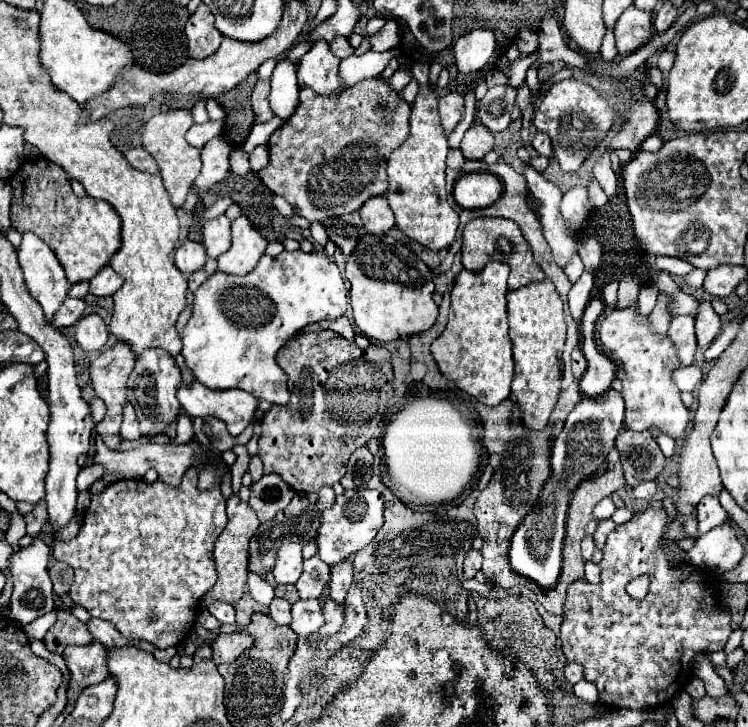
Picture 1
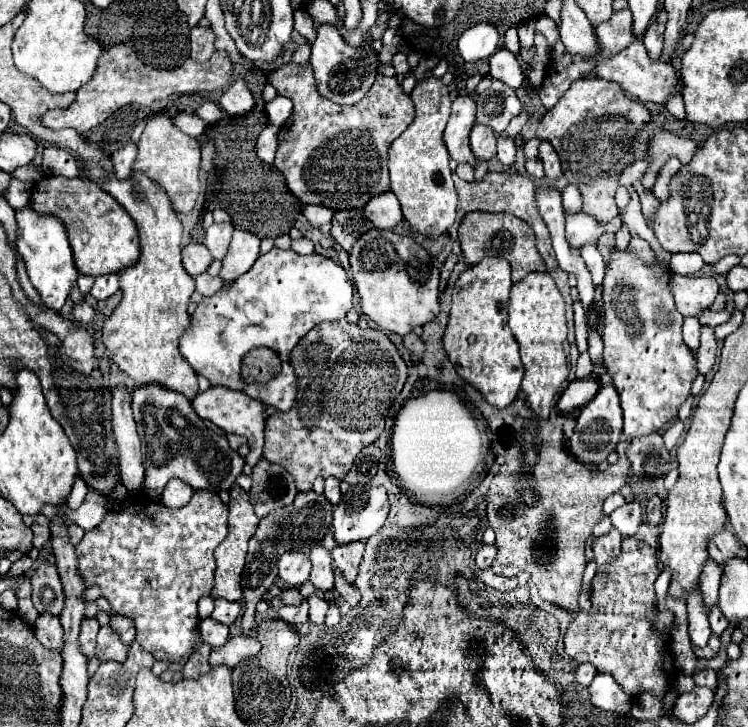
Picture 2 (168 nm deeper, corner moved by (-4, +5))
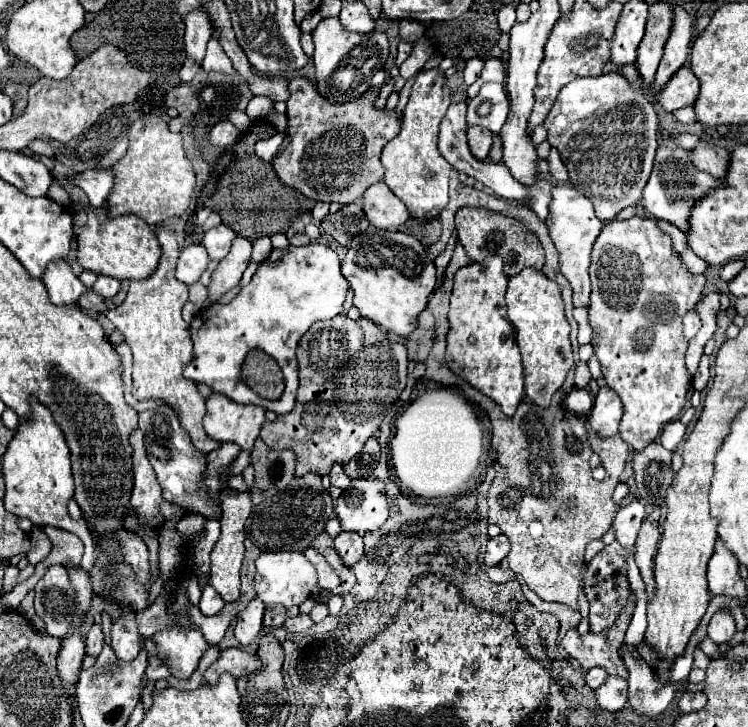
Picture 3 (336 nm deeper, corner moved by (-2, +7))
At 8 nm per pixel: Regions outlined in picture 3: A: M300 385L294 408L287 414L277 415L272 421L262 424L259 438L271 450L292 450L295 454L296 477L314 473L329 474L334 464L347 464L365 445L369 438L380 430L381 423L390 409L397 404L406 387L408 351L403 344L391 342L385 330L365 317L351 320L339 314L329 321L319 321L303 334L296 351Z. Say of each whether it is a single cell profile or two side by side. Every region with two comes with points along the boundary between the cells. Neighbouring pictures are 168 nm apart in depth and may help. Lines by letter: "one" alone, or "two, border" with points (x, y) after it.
A: one

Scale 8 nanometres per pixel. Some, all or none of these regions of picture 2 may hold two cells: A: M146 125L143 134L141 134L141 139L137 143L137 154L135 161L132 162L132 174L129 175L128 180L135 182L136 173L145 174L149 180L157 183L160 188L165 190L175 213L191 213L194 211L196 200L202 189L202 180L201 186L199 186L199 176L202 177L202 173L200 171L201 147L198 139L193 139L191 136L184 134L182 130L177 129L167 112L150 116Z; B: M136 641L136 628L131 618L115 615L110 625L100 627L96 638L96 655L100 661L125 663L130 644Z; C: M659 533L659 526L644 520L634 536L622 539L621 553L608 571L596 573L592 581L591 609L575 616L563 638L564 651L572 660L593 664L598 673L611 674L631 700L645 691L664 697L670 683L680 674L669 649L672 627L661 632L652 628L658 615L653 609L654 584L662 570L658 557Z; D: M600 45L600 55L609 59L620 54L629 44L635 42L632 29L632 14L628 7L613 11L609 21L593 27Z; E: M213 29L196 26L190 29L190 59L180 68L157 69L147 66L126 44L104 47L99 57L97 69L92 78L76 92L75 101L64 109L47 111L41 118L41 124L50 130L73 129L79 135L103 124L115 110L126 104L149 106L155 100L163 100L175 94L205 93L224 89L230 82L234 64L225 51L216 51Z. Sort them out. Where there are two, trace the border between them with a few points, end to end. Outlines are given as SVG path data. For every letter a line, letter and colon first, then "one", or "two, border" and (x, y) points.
A: one
B: two, border (110, 625), (121, 640), (129, 645)
C: one
D: one
E: two, border (216, 51), (202, 62), (190, 59)

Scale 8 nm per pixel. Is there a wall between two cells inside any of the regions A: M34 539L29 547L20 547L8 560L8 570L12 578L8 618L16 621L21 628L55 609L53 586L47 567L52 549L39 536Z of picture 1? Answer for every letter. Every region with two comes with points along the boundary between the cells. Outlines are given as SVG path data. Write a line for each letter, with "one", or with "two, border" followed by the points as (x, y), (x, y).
A: one

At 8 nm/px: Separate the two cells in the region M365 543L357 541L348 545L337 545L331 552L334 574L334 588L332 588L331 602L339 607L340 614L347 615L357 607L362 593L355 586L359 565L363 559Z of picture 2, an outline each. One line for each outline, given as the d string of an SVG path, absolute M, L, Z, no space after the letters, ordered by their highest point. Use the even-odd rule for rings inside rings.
M360 541L337 545L330 551L333 566L341 570L346 582L355 583L364 551L365 543Z
M332 567L334 574L334 588L332 588L331 602L339 607L340 614L347 615L350 610L357 607L361 601L362 593L357 589L354 583L346 582L341 570Z

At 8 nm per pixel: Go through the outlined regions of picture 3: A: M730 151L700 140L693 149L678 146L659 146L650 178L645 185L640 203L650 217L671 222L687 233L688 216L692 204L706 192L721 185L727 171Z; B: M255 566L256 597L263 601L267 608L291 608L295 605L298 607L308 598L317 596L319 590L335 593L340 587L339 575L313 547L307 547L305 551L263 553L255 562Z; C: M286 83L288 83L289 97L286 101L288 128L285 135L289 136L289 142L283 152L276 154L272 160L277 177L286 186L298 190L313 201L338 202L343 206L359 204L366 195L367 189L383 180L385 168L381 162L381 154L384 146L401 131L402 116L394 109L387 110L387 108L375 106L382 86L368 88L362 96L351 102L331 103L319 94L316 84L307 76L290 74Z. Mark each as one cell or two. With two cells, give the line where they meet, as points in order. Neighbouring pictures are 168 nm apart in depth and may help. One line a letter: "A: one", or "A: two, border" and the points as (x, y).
A: two, border (688, 149), (688, 158), (692, 165), (721, 179)
B: two, border (304, 551), (304, 557), (315, 570), (319, 589)
C: one

